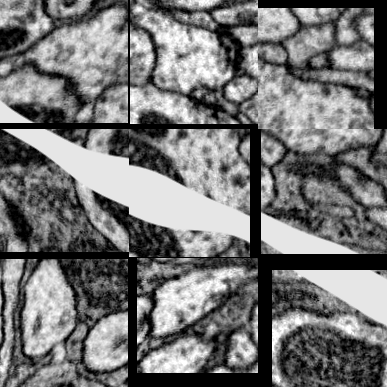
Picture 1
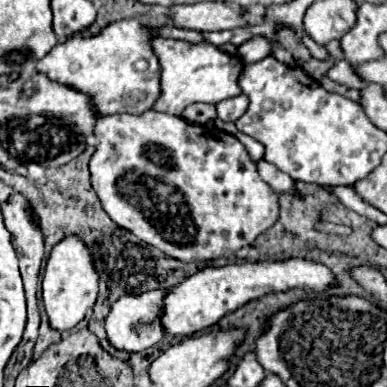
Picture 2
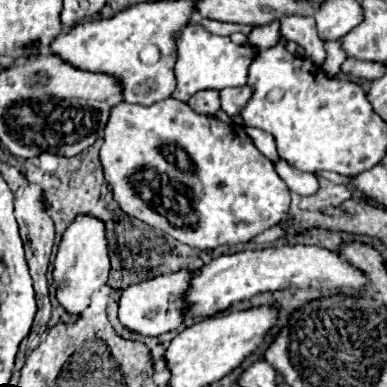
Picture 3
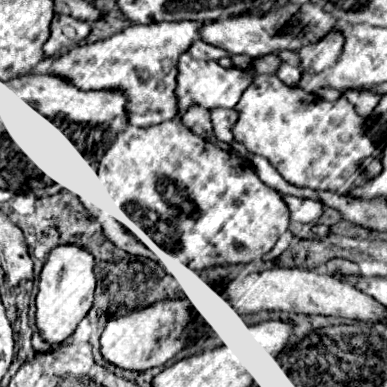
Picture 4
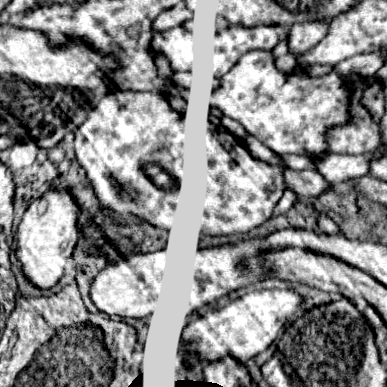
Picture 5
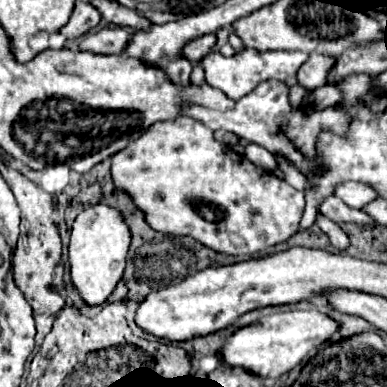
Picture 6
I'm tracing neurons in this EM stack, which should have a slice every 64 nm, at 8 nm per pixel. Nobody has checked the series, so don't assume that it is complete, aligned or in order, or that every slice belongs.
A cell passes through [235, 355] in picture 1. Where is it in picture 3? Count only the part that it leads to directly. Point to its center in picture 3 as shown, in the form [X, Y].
[259, 380]

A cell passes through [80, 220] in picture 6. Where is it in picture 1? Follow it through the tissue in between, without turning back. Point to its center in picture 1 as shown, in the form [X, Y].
[49, 310]

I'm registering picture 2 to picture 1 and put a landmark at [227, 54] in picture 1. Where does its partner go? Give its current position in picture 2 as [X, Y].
[228, 74]

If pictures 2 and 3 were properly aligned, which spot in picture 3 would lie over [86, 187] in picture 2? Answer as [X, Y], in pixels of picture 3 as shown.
[94, 178]

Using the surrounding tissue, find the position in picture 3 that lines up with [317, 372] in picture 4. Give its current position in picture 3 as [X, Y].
[322, 348]

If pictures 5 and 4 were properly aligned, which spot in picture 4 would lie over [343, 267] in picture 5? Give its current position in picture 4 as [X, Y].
[355, 297]

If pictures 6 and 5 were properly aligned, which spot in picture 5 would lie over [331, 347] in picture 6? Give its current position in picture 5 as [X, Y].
[311, 321]

